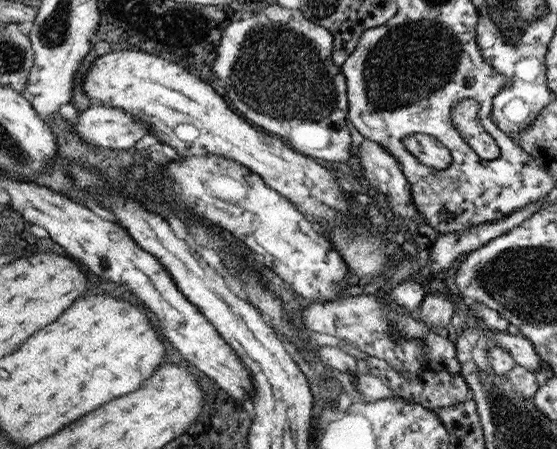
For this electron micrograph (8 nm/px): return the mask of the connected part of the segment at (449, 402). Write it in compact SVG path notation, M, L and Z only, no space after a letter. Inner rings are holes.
M369 355L363 358L363 360L367 361L371 374L378 376L396 396L416 403L422 403L423 406L431 407L432 409L449 407L467 401L467 397L470 394L467 383L465 383L466 380L457 374L453 375L446 371L427 370L421 372L414 380L410 380L405 375L401 375L395 367L390 366L383 360L379 360L377 357Z

